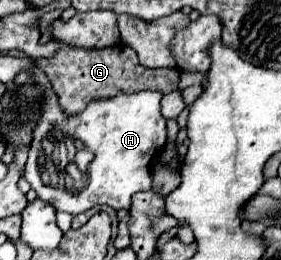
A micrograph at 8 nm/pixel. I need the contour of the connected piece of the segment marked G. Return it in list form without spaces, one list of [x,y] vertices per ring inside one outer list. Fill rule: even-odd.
[[[119,43],[107,49],[73,49],[65,47],[51,59],[37,59],[37,65],[49,77],[55,95],[59,97],[61,109],[67,115],[81,113],[95,99],[111,99],[119,93],[135,93],[143,89],[171,93],[179,89],[179,71],[177,69],[147,69],[139,65],[137,53]]]

